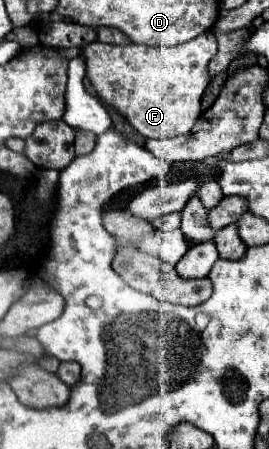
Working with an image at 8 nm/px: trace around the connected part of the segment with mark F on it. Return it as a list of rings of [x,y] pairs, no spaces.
[[[204,32],[196,38],[192,38],[186,44],[178,44],[172,48],[162,48],[162,46],[144,46],[144,44],[126,44],[126,46],[112,46],[104,42],[92,42],[82,46],[82,54],[86,58],[86,76],[96,88],[96,94],[116,108],[128,122],[130,126],[140,132],[144,138],[174,138],[188,134],[196,120],[202,114],[200,100],[202,94],[210,82],[208,76],[208,62],[212,56],[218,52],[218,42],[216,36],[210,32]]]

